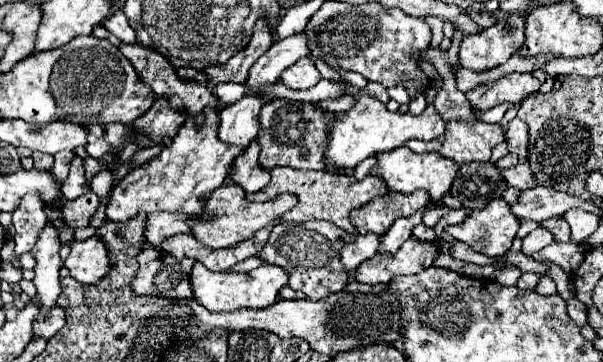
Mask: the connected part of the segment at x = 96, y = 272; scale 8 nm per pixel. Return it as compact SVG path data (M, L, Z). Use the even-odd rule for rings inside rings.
M89 237L85 241L71 241L71 253L63 261L63 267L83 285L97 283L111 271L109 255L99 239Z

